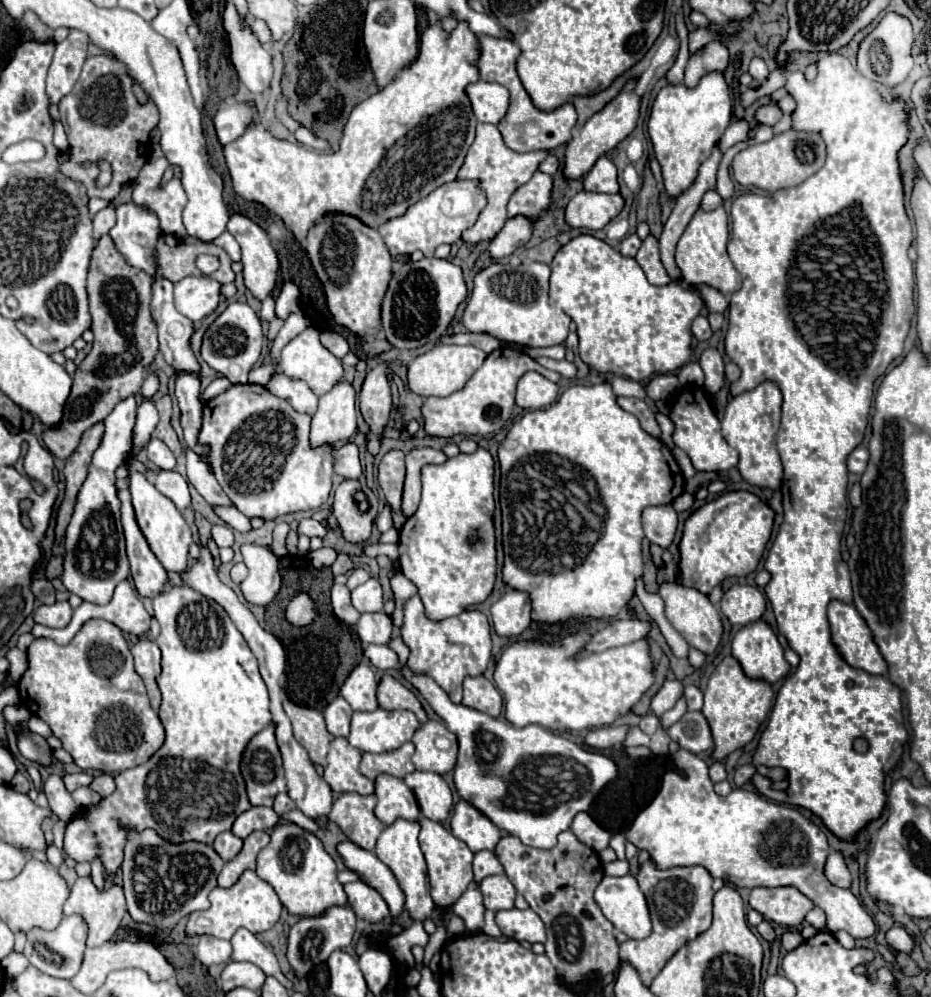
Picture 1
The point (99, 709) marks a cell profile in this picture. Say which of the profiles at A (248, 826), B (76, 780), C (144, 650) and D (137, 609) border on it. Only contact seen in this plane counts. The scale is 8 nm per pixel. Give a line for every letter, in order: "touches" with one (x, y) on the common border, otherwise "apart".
A: apart
B: touches (85, 771)
C: touches (141, 679)
D: touches (79, 630)

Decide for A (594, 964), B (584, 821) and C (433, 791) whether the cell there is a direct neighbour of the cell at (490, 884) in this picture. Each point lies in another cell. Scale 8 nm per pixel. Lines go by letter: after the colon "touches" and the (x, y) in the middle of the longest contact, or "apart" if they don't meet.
A: touches (511, 882)
B: apart
C: apart

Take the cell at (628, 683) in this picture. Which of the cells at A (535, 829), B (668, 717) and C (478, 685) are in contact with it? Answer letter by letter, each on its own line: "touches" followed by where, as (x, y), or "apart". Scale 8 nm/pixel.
A: touches (533, 723)
B: apart
C: touches (502, 698)

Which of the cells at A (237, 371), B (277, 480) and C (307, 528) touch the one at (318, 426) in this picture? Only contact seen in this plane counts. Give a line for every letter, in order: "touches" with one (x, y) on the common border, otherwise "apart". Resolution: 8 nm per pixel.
A: apart
B: touches (308, 438)
C: apart

